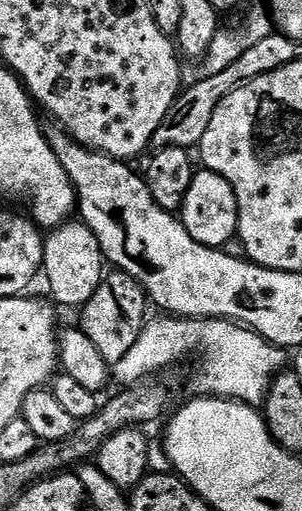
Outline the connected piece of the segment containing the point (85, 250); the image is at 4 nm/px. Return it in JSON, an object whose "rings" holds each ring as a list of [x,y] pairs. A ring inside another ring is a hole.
{"rings":[[[68,221],[52,230],[43,244],[42,274],[47,274],[51,295],[63,307],[82,309],[99,291],[105,278],[103,250],[87,224],[82,221]]]}

